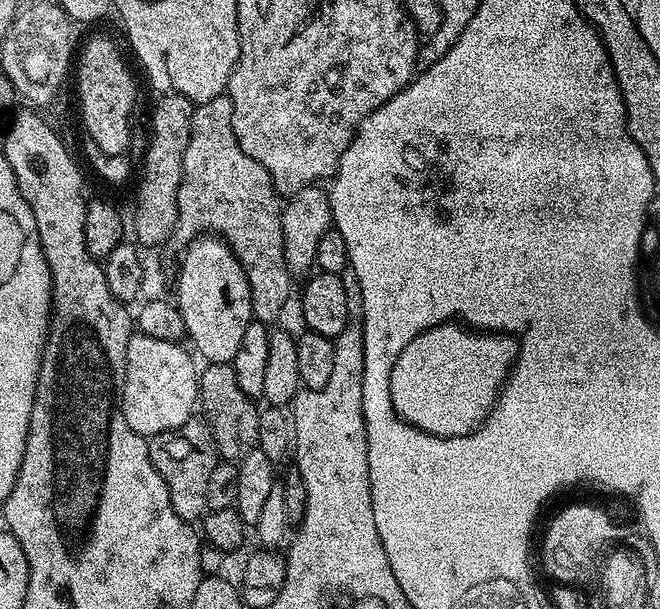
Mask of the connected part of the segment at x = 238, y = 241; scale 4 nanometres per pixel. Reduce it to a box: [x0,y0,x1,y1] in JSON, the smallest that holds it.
[174,94,293,326]

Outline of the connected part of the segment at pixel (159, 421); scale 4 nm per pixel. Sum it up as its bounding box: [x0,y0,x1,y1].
[122,334,200,438]

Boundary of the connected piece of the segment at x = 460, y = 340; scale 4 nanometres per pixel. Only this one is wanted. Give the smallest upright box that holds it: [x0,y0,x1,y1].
[390,322,518,436]

